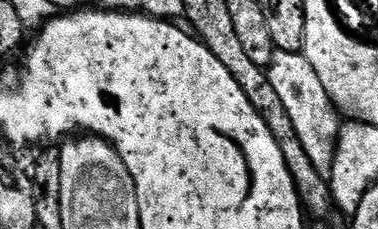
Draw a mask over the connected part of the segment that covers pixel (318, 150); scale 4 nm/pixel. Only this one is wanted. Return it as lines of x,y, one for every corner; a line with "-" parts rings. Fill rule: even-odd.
276,51
266,74
273,90
277,90
277,98
281,98
281,106
285,106
300,142
305,146
305,154
309,154
309,162
313,162
313,170
317,170
317,174
330,177
335,146
339,139
341,113
329,98
325,86
321,86
317,70
313,70
313,66
302,52

